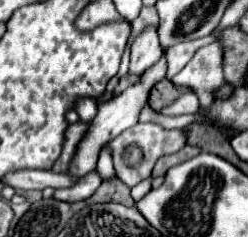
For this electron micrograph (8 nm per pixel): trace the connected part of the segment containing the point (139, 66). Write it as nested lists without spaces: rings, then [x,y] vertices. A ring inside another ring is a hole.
[[[145,28],[131,46],[129,74],[141,76],[149,66],[157,64],[157,60],[161,60],[161,56],[163,56],[163,50],[157,40],[157,28]]]

